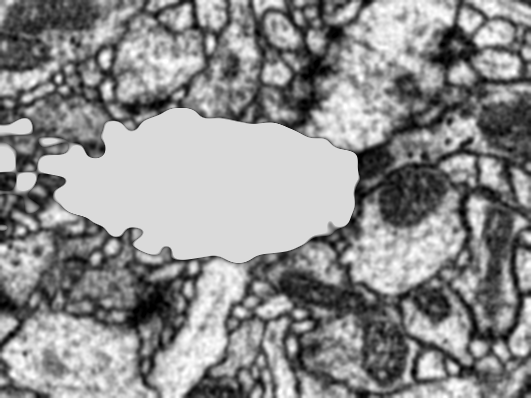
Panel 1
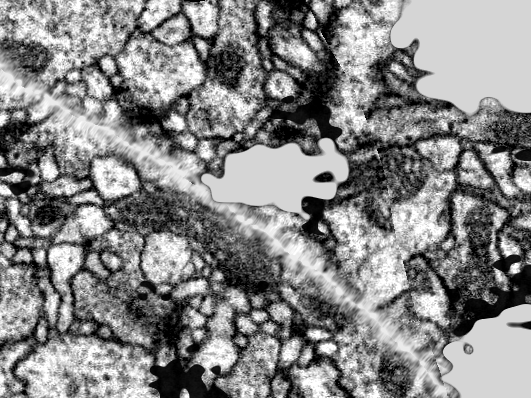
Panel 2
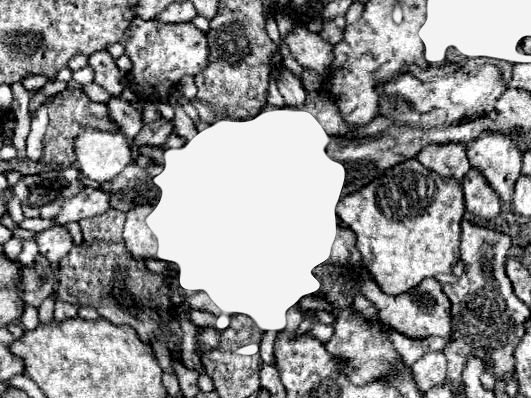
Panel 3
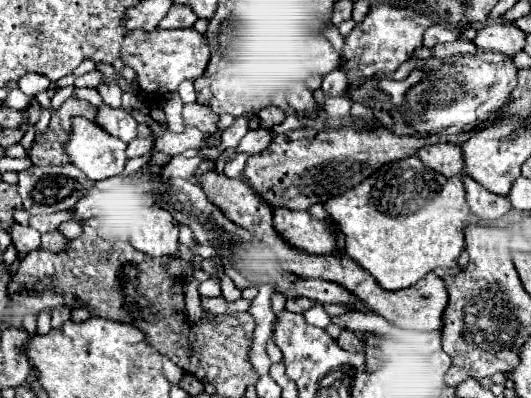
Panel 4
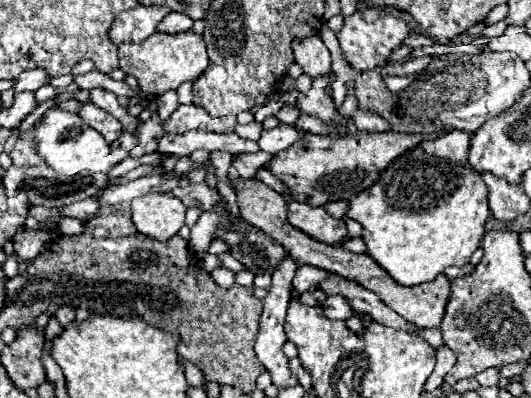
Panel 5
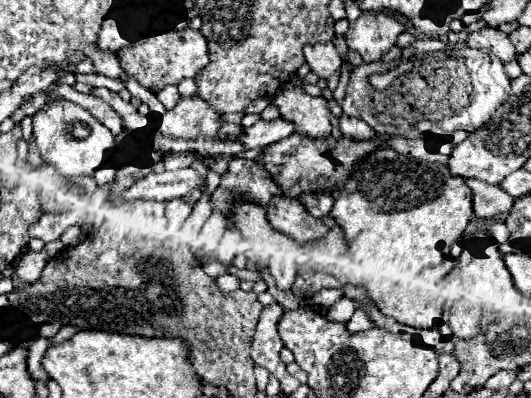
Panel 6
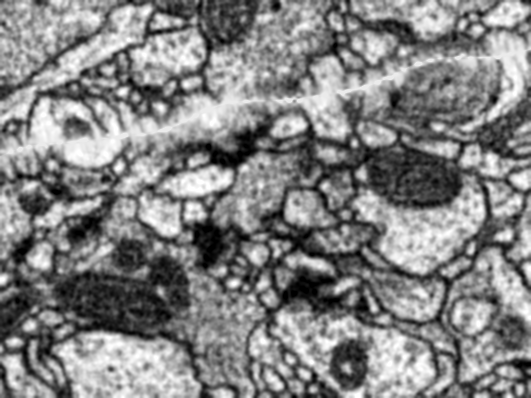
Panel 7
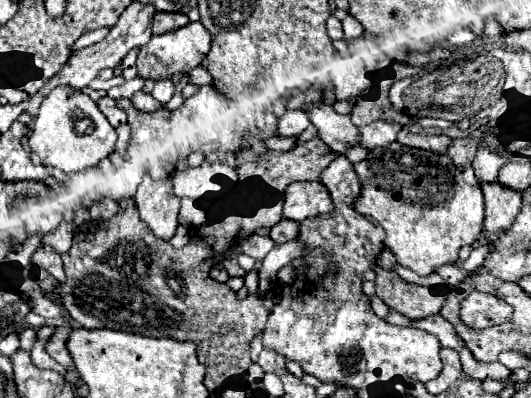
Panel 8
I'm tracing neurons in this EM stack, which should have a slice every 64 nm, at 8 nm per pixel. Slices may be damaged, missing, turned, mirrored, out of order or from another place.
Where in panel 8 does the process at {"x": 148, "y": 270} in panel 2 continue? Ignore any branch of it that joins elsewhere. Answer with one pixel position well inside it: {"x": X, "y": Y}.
{"x": 158, "y": 208}

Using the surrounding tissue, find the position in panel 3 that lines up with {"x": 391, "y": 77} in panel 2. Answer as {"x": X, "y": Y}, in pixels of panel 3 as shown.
{"x": 398, "y": 96}

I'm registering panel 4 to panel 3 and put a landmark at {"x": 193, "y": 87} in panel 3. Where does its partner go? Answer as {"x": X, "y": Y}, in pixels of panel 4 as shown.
{"x": 190, "y": 96}

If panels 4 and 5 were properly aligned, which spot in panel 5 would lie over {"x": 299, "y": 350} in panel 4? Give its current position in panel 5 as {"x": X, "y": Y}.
{"x": 311, "y": 343}

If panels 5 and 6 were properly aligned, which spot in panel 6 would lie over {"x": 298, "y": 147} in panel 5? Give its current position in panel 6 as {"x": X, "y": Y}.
{"x": 274, "y": 144}

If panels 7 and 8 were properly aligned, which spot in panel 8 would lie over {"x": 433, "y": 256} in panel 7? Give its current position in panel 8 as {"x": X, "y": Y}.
{"x": 431, "y": 260}

